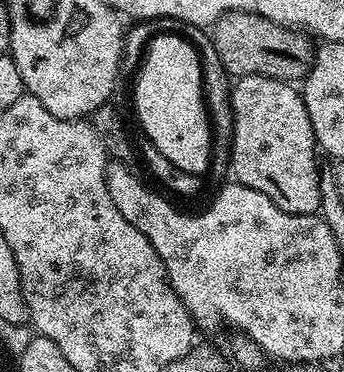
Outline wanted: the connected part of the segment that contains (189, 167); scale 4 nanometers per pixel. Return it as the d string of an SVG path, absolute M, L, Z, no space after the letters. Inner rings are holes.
M161 32L150 41L144 55L143 61L140 63L141 71L137 74L137 87L133 90L133 102L137 105L137 118L141 121L144 137L151 140L151 144L155 144L155 148L159 148L159 152L163 152L163 156L167 156L167 160L171 160L171 164L175 164L175 168L183 168L183 172L191 172L198 176L204 175L209 168L209 155L213 153L213 132L209 129L209 114L205 111L205 93L203 92L203 80L201 79L201 65L197 59L195 48L182 38L177 32Z

